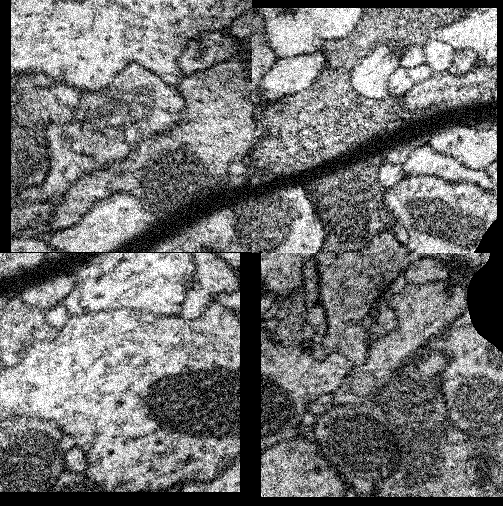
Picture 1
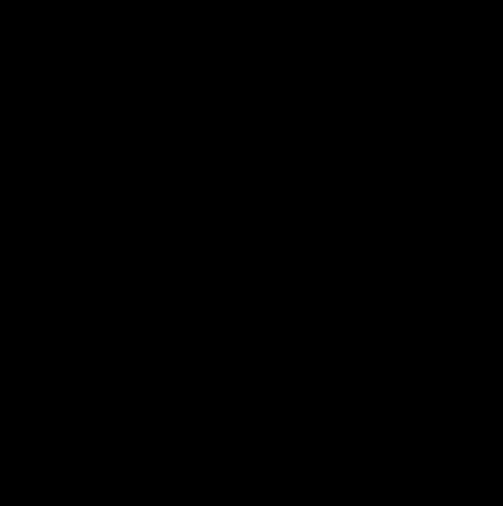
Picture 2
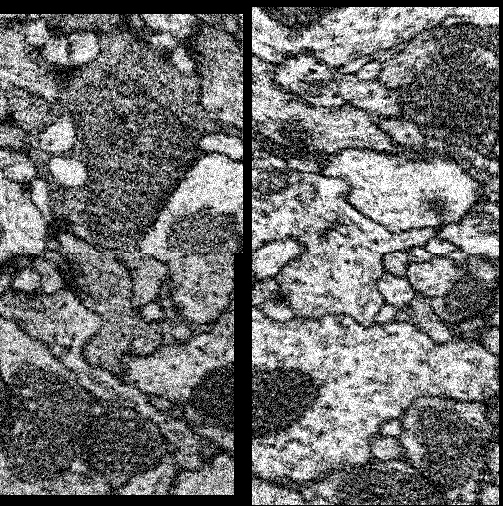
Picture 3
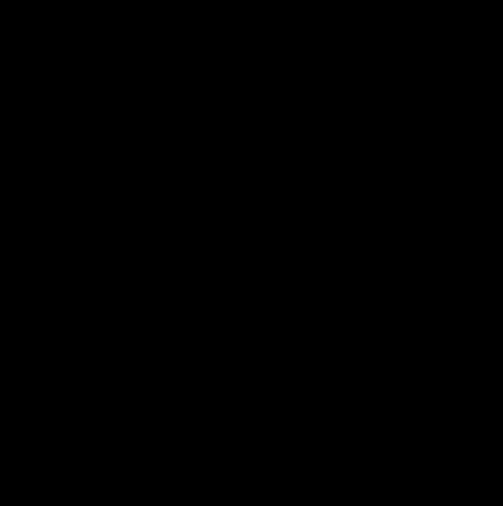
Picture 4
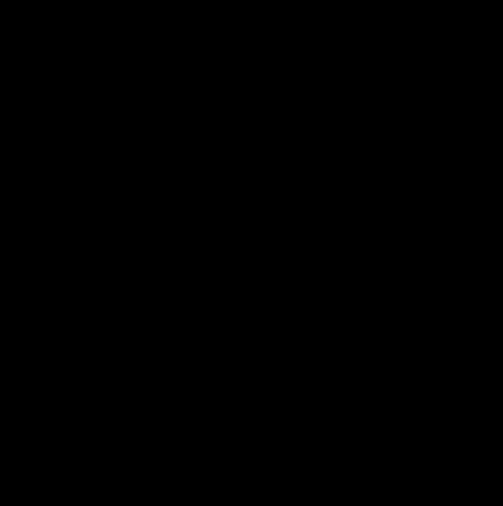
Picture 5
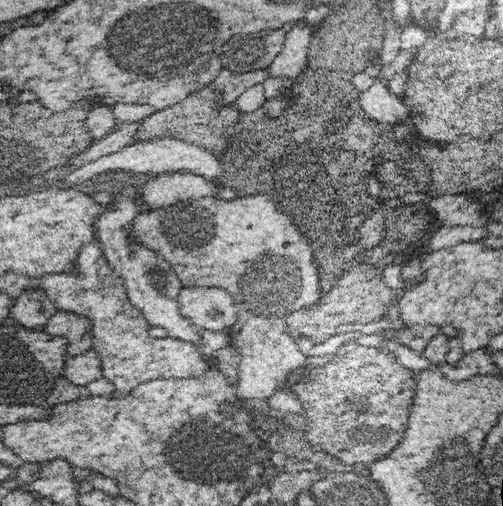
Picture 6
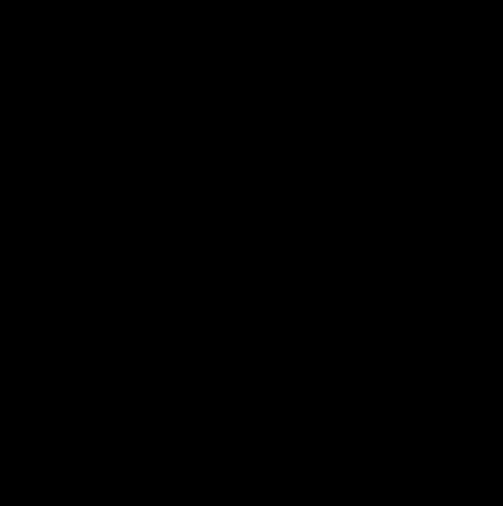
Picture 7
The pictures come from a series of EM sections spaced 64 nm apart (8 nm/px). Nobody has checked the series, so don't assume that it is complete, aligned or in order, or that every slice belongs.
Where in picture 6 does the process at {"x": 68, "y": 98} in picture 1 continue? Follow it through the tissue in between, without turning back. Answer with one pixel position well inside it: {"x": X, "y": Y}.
{"x": 100, "y": 122}

